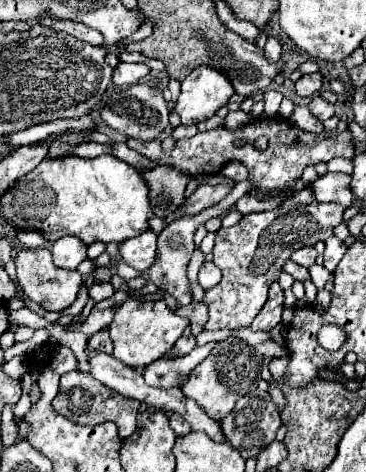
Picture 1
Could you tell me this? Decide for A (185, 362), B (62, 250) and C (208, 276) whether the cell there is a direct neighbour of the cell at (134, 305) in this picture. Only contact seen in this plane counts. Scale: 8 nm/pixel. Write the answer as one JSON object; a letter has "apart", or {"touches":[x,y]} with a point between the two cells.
{"A":{"touches":[152,362]},"B":"apart","C":"apart"}

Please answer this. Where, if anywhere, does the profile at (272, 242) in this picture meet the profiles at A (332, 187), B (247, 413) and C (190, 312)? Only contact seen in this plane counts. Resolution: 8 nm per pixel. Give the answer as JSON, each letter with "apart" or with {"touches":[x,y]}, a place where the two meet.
{"A":{"touches":[324,201]},"B":"apart","C":{"touches":[207,310]}}

